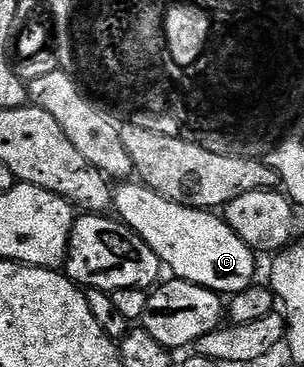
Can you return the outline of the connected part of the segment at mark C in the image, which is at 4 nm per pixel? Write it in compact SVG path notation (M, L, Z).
M131 183L120 184L123 186L120 189L118 186L113 193L113 209L118 220L145 239L176 278L199 284L220 295L234 295L256 284L255 250L235 234L233 227L229 227L218 212L170 201L142 183L127 184Z

